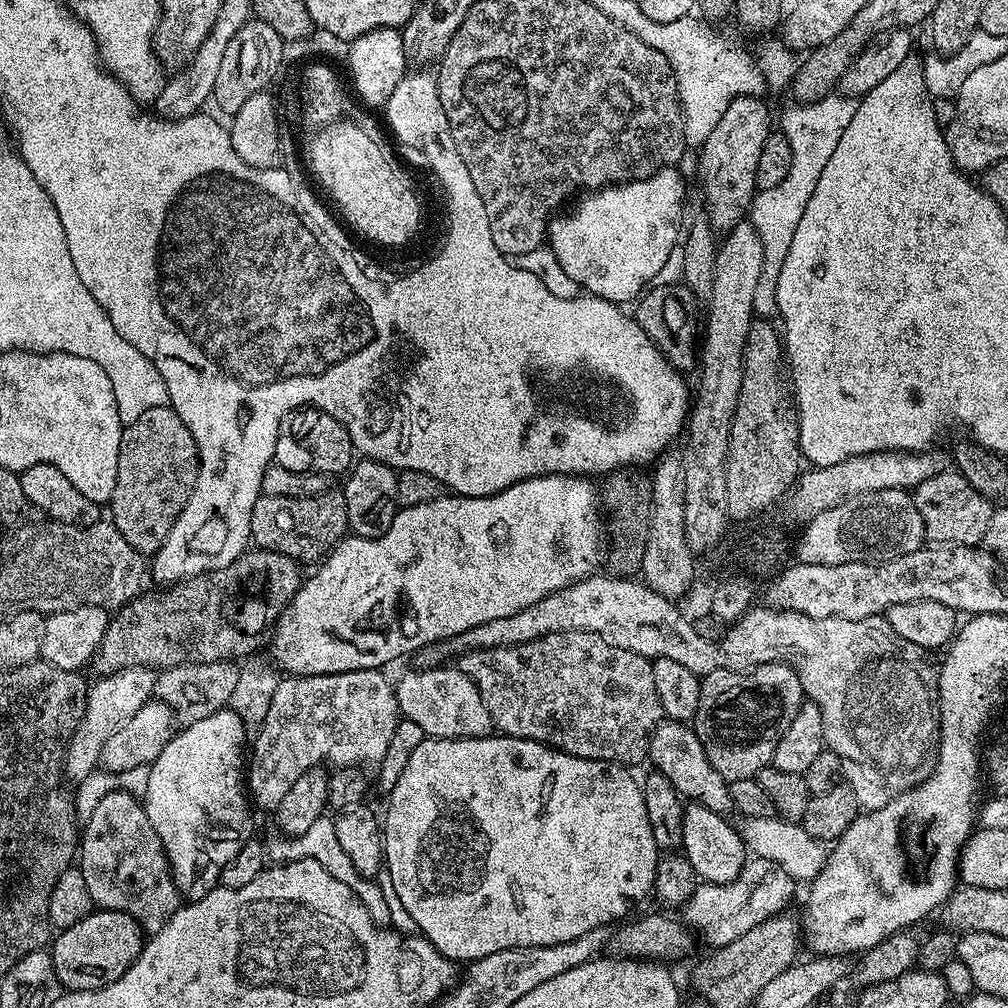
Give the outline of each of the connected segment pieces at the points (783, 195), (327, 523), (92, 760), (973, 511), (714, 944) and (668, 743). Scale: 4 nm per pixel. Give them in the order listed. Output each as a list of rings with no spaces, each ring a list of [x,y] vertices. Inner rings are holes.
[[[829,94],[821,100],[796,102],[793,105],[778,120],[779,131],[790,142],[790,170],[786,170],[786,178],[782,178],[778,186],[759,189],[750,209],[750,222],[758,230],[758,238],[762,238],[764,255],[764,269],[760,271],[760,281],[754,294],[754,308],[764,318],[776,312],[776,283],[782,262],[786,262],[786,250],[790,250],[794,229],[802,218],[802,210],[806,210],[806,202],[810,202],[814,194],[814,186],[818,186],[822,169],[826,162],[830,162],[830,154],[834,154],[842,139],[842,130],[846,130],[846,126],[850,126],[850,118],[854,118],[857,101],[843,94]]]
[[[340,490],[298,498],[274,498],[261,494],[250,514],[250,530],[257,549],[277,552],[297,562],[319,561],[349,535],[346,498]]]
[[[143,666],[111,672],[108,676],[100,676],[97,681],[97,684],[93,683],[89,687],[84,716],[74,730],[72,739],[68,741],[62,757],[63,775],[67,779],[69,776],[72,782],[85,780],[91,772],[100,768],[102,746],[106,744],[110,734],[130,722],[130,718],[134,718],[134,714],[138,714],[138,710],[142,710],[142,706],[153,699],[156,691],[156,672]]]
[[[945,470],[934,474],[934,478],[926,478],[926,482],[914,489],[914,503],[918,514],[922,514],[924,535],[933,544],[979,545],[994,511],[993,501],[987,500],[961,472],[955,470]]]
[[[764,857],[749,859],[743,870],[725,884],[697,883],[694,894],[682,906],[682,920],[689,929],[695,930],[715,950],[734,942],[746,930],[754,930],[758,922],[766,922],[772,916],[779,916],[792,900],[794,881],[783,869],[782,864],[768,861]]]
[[[662,720],[648,741],[648,757],[649,763],[655,765],[655,771],[666,776],[685,799],[700,803],[720,815],[733,809],[729,781],[722,778],[722,774],[710,765],[704,744],[695,729],[685,721]]]

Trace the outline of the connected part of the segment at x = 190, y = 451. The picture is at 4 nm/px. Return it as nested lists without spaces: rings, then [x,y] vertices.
[[[170,406],[146,410],[146,414],[141,414],[139,418],[134,418],[134,422],[126,425],[118,454],[118,482],[114,482],[114,494],[110,501],[110,522],[141,556],[151,557],[160,549],[160,543],[166,534],[170,534],[170,526],[174,526],[178,514],[182,514],[190,498],[199,469],[200,455],[194,434],[190,434],[186,422],[182,422],[182,418],[178,418]]]

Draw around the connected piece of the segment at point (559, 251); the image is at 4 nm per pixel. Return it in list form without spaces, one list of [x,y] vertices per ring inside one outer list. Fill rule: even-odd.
[[[676,166],[659,168],[654,175],[641,180],[609,184],[589,191],[585,195],[588,197],[569,216],[557,215],[549,223],[547,247],[556,255],[558,266],[562,266],[562,270],[566,270],[585,293],[624,306],[627,300],[635,301],[657,279],[655,276],[667,266],[682,236],[680,219],[684,216],[684,180],[680,177],[680,170]]]

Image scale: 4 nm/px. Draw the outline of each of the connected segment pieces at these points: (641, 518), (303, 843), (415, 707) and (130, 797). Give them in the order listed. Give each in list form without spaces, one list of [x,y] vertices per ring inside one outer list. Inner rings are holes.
[[[629,466],[627,468],[619,468],[615,472],[607,473],[603,477],[602,483],[605,484],[605,488],[602,488],[602,504],[603,507],[606,509],[608,507],[608,516],[606,512],[606,528],[612,531],[612,549],[607,549],[606,552],[606,564],[609,564],[611,571],[615,573],[617,576],[623,576],[625,578],[632,578],[640,572],[640,567],[642,566],[642,558],[646,554],[646,542],[648,541],[648,519],[652,517],[652,476],[649,475],[643,467],[640,466]]]
[[[325,814],[318,818],[318,822],[312,823],[310,826],[310,830],[306,830],[304,834],[301,836],[291,838],[291,837],[281,837],[280,840],[270,844],[268,846],[268,856],[269,859],[273,863],[288,863],[290,861],[296,860],[313,860],[314,862],[318,862],[323,868],[326,870],[330,870],[330,874],[334,874],[334,878],[338,878],[342,882],[346,882],[348,885],[352,886],[355,890],[357,896],[359,896],[360,901],[364,906],[366,906],[366,910],[370,914],[370,918],[374,918],[374,922],[381,926],[391,925],[392,920],[392,908],[393,905],[390,903],[389,897],[386,895],[384,897],[384,892],[379,888],[378,885],[373,879],[363,878],[359,872],[353,866],[353,863],[350,862],[350,858],[346,854],[346,850],[342,850],[341,844],[338,842],[338,834],[336,833],[336,825],[334,823],[333,817],[331,815]]]
[[[456,666],[411,670],[395,681],[396,701],[401,717],[423,730],[425,737],[437,740],[465,740],[489,735],[494,725],[482,694],[465,672]]]
[[[123,790],[111,792],[98,802],[98,806],[94,806],[92,813],[83,821],[78,836],[78,867],[82,878],[86,878],[86,890],[90,890],[90,898],[97,909],[130,914],[145,933],[162,930],[164,923],[180,909],[182,897],[176,888],[162,842],[158,834],[154,834],[150,818],[146,818],[139,795]]]

